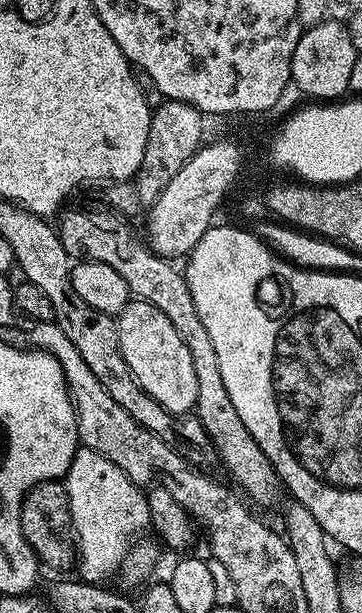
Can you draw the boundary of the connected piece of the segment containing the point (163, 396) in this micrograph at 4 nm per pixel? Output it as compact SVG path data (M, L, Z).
M132 299L116 314L116 320L124 363L128 363L138 386L169 413L189 414L196 403L196 370L192 368L192 354L184 347L184 339L180 339L164 311L147 301Z

